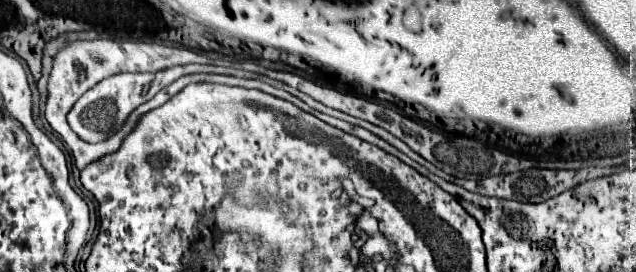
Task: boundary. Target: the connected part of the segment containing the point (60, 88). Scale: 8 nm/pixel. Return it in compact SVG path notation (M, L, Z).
M95 39L95 41L75 41L69 43L67 47L63 47L53 61L53 71L49 77L49 99L47 99L47 109L45 109L45 117L49 121L49 125L65 139L65 143L71 147L73 157L75 157L75 165L77 169L85 169L89 163L113 153L115 149L121 147L123 139L135 129L135 125L139 123L139 119L143 117L143 107L159 107L163 103L167 103L169 97L177 95L183 87L187 87L189 83L221 83L221 85L237 85L239 77L229 77L229 75L207 75L207 73L199 73L199 75L185 75L181 79L177 79L173 85L169 85L167 89L163 89L159 95L155 95L151 101L143 103L141 107L137 107L137 111L133 111L127 119L127 123L123 125L123 129L119 133L115 133L113 137L109 137L107 141L101 141L97 145L85 143L81 141L71 127L67 125L67 113L71 111L71 107L75 105L75 101L85 93L85 89L95 87L95 83L117 75L117 73L135 73L135 71L161 71L173 65L187 65L187 63L213 63L209 57L199 55L195 51L189 51L185 47L165 47L165 45L157 45L157 43L133 43L133 41L113 41L113 39Z

